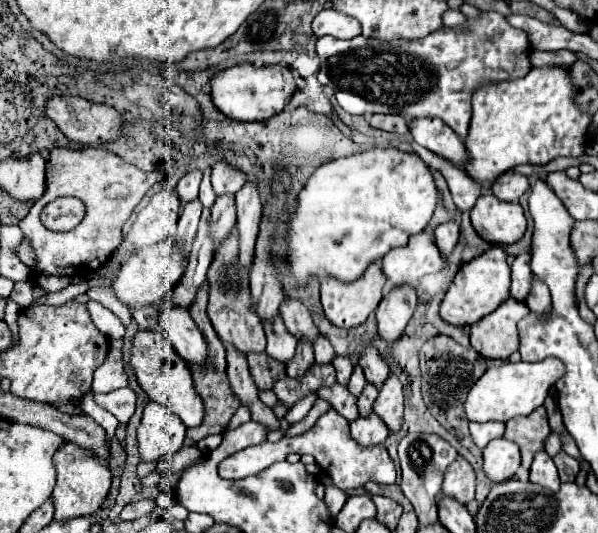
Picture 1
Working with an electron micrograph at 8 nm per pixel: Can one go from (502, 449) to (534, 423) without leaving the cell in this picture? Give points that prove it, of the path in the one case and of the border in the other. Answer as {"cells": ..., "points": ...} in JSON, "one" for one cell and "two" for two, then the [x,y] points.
{"cells":"two","points":[[502,437],[506,438],[507,440],[510,440],[511,442],[514,442],[520,448],[520,455],[522,458],[520,466]]}

